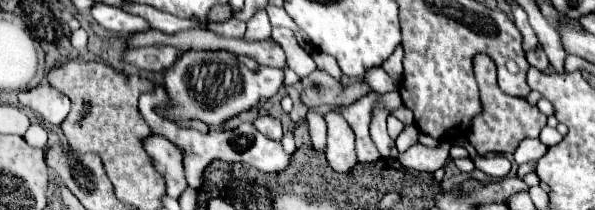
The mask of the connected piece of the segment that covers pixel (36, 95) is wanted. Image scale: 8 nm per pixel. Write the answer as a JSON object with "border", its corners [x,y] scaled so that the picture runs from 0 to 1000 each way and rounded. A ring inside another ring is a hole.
{"border":[[[67,400],[54,429],[30,438],[30,476],[37,505],[50,514],[77,581],[101,600],[118,533],[118,476],[84,400]]]}

